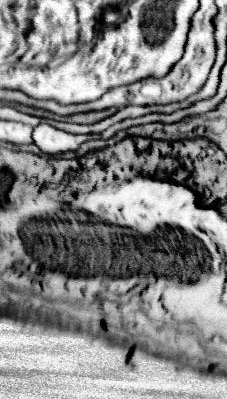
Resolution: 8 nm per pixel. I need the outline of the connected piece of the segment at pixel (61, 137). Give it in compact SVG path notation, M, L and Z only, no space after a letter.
M40 124L34 128L34 144L44 152L44 154L64 154L64 152L74 152L80 148L82 142L90 140L92 136L74 136L62 130L52 128L50 124Z

